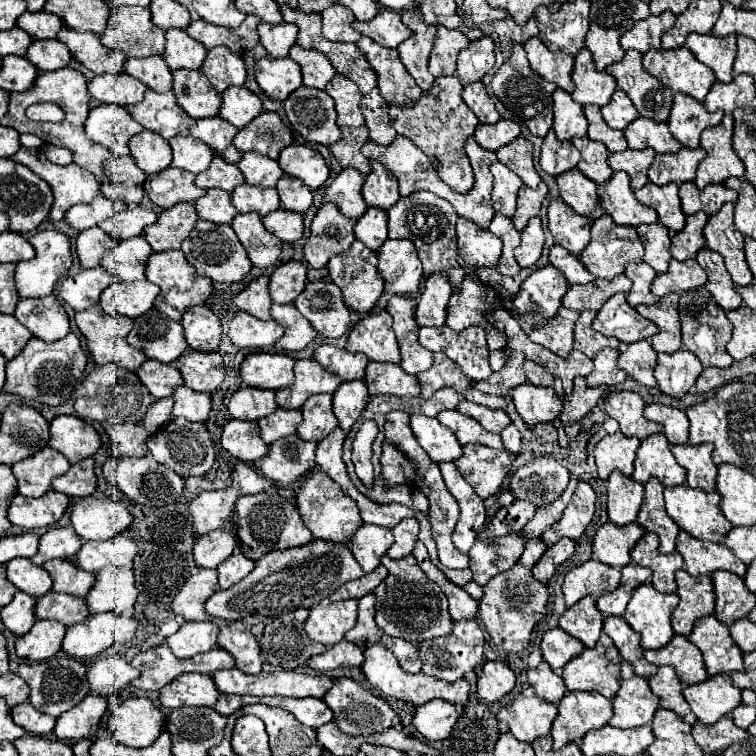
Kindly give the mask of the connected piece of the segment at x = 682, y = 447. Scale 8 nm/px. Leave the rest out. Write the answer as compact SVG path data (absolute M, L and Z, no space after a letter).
M676 444L672 446L676 462L686 470L686 482L690 488L704 492L716 490L718 468L712 464L712 444Z

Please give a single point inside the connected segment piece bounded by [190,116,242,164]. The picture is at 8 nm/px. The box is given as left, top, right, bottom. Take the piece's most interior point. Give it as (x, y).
(217, 133)

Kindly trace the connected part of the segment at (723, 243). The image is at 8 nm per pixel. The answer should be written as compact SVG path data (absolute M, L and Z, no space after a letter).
M724 204L714 216L708 218L704 226L706 246L724 256L726 268L738 286L748 286L754 282L752 272L744 260L744 236L732 224L734 204Z

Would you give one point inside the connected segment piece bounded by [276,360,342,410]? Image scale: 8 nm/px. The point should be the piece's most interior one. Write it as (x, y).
(311, 378)

